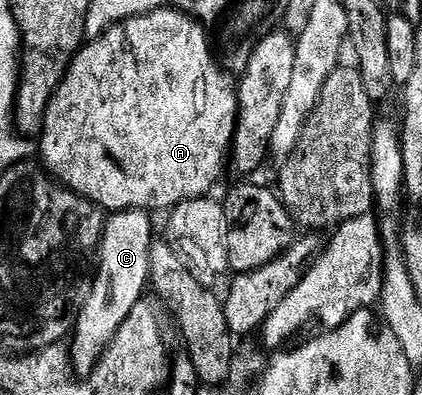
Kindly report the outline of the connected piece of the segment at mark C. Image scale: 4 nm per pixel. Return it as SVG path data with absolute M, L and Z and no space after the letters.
M117 211L104 224L95 290L75 321L73 338L69 343L71 365L80 377L86 377L94 371L129 313L133 313L133 309L144 302L143 294L149 291L149 253L153 242L150 218L152 216L147 211Z

